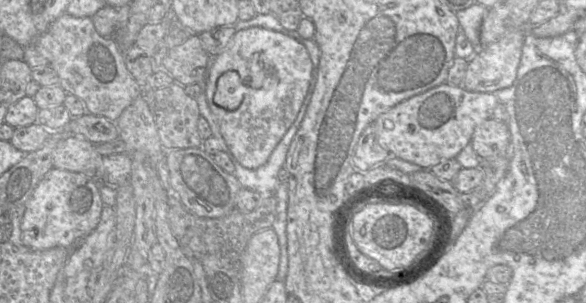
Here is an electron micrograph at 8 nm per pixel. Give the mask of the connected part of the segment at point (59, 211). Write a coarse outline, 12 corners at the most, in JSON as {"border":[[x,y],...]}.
{"border":[[52,168],[21,221],[32,250],[70,248],[103,206],[96,176]]}

